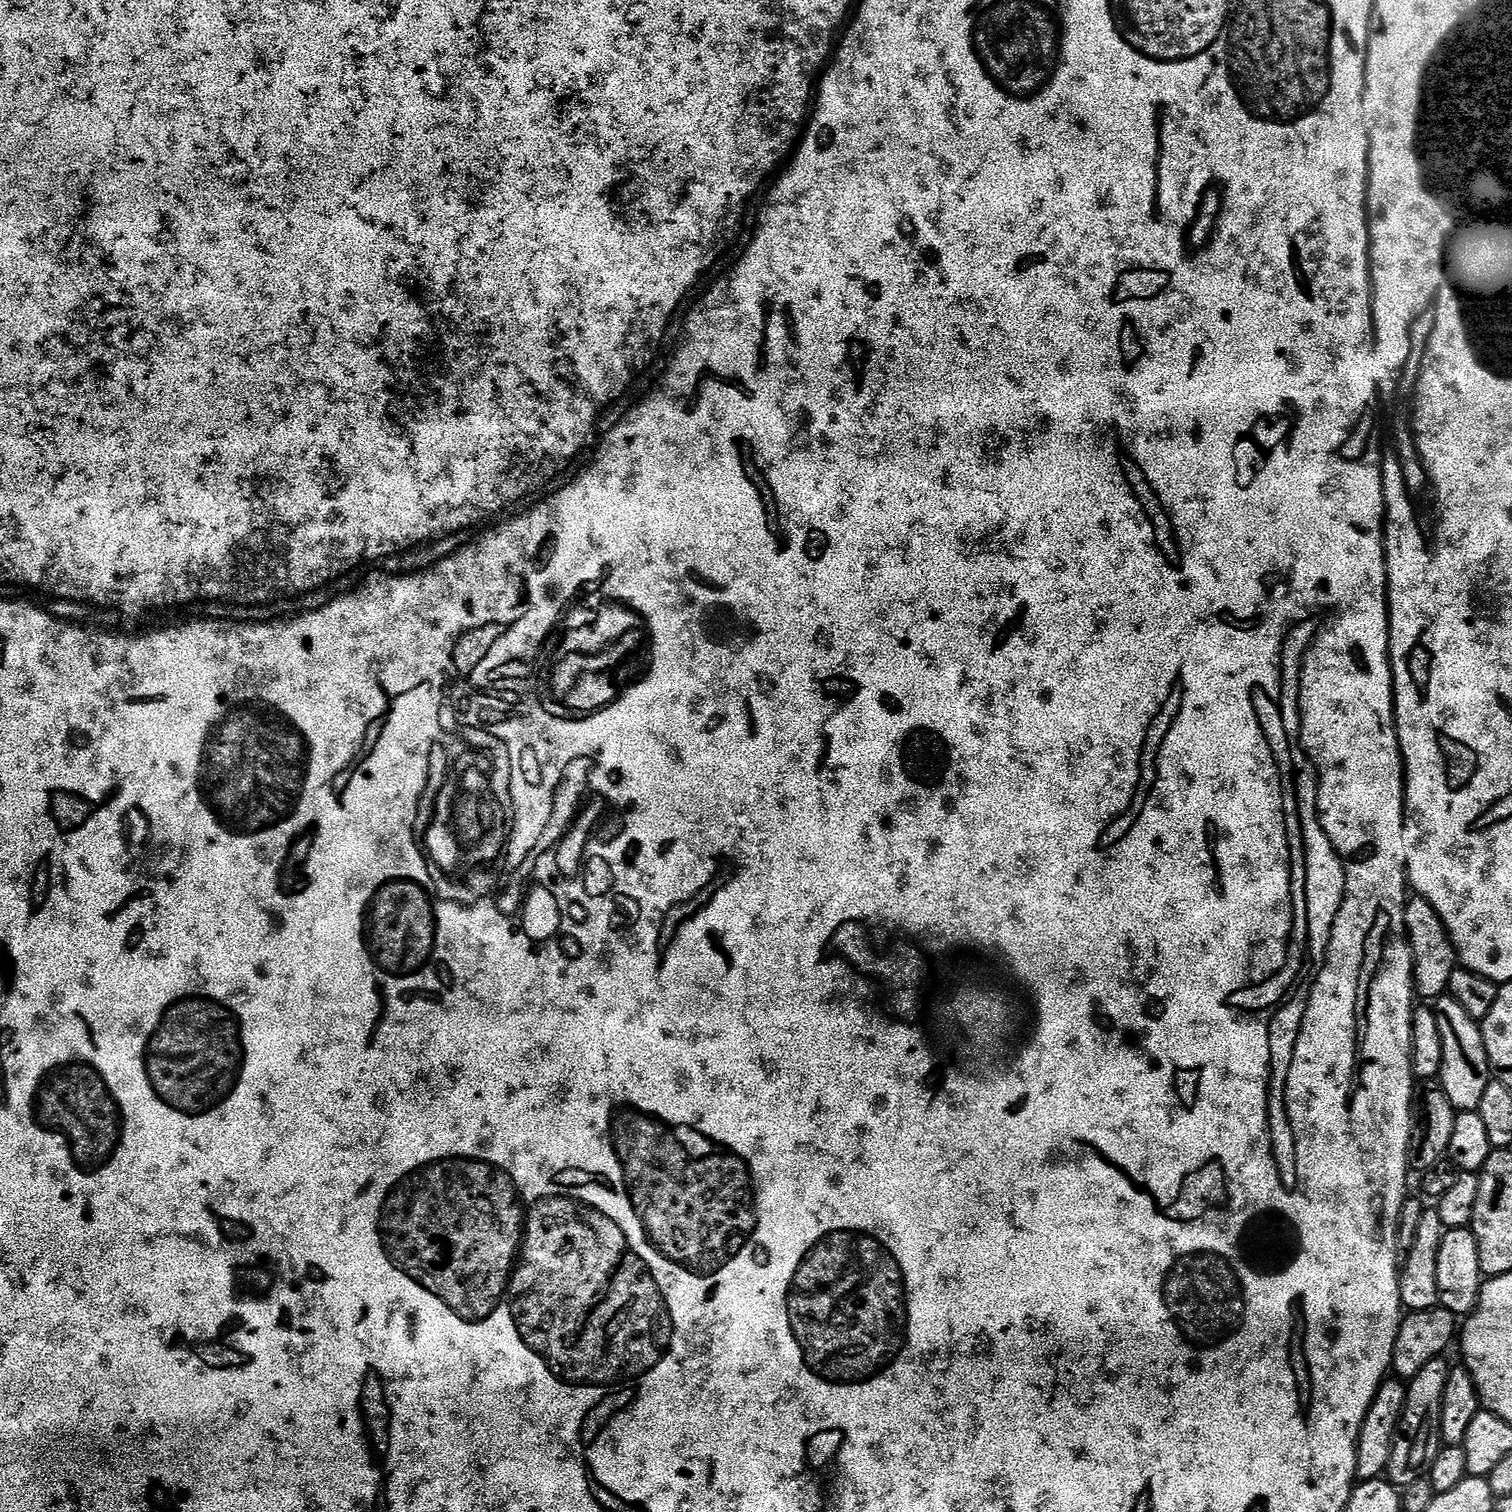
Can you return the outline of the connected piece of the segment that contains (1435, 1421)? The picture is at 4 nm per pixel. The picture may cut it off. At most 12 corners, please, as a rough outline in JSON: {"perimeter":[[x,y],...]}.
{"perimeter":[[1449,1361],[1426,1362],[1406,1384],[1386,1473],[1414,1482],[1441,1447]]}

